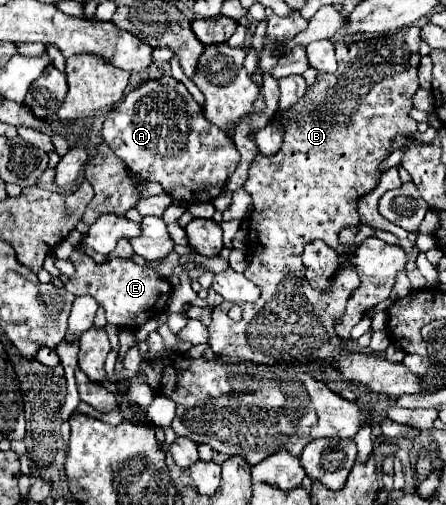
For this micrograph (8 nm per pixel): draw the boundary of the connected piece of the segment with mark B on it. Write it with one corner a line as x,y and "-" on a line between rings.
408,25
404,27
404,31
380,35
352,45
336,43
338,71
332,75
320,75
318,81
308,87
306,97
300,99
296,111
292,111
292,119
288,119
288,131
284,131
284,143
280,151
272,157
256,155
250,165
250,177
244,185
244,189
252,195
254,205
248,235
252,235
256,241
256,253
252,255
252,261
247,265
244,275
258,285
260,297
256,303
242,305
240,321
232,321
228,317
228,309
232,307
230,302
224,301
216,309
212,309
208,344
212,345
214,353
224,353
226,359
248,359
258,365
274,365
282,359
288,359
290,363
304,363
306,359
334,359
336,369
346,381
366,385
372,391
392,397
404,393
420,393
422,385
418,375
410,373
402,363
390,363
388,359
344,351
342,341
336,339
336,319
340,319
348,297
360,283
356,271
352,271
352,265
346,263
340,275
332,279
330,293
312,291
312,287
308,287
308,281
304,279
302,267
302,251
304,245
310,241
326,241
326,245
338,245
338,253
346,255
354,245
342,247
342,243
338,241
338,233
344,227
354,225
358,229
356,241
364,241
372,235
374,229
360,223
356,203
362,195
378,185
380,175
376,171
378,165
390,155
394,137
398,133
416,133
416,121
408,117
408,111
412,109
412,95
418,89
418,47
420,29
416,25

